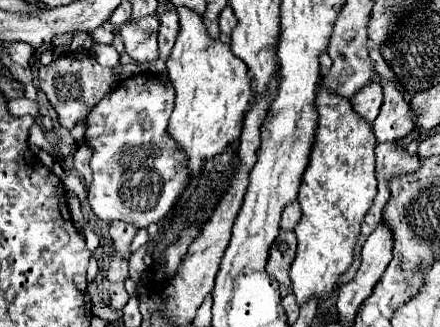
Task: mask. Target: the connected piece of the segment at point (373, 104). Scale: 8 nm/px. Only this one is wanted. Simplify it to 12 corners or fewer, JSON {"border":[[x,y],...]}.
{"border":[[369,83],[351,105],[357,115],[373,123],[383,101],[381,87]]}

